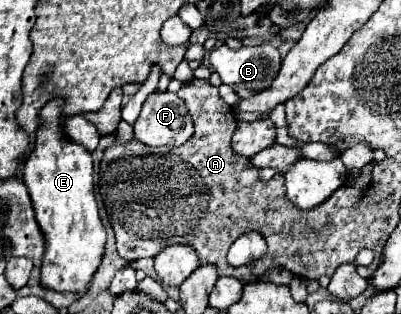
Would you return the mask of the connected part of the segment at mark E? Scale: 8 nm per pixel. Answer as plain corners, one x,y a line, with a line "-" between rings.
54,97
40,109
34,151
24,163
22,179
32,197
36,221
46,237
40,281
56,291
74,291
84,295
104,257
106,233
94,199
92,155
84,145
78,145
66,137
64,103
64,97

